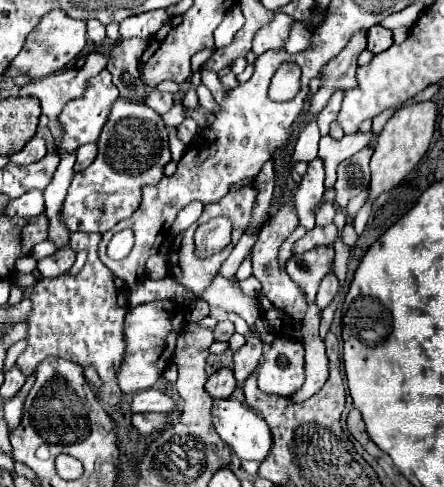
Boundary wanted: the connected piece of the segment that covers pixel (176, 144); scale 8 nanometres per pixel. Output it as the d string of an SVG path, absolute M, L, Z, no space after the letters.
M169 127L169 147L172 151L172 161L180 161L184 151L186 151L186 145L180 141L177 137L176 127Z

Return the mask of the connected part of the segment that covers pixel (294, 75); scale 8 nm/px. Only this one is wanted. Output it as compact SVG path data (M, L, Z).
M282 63L276 75L272 77L268 95L274 101L286 101L292 99L298 89L300 89L300 67L296 67L296 63Z

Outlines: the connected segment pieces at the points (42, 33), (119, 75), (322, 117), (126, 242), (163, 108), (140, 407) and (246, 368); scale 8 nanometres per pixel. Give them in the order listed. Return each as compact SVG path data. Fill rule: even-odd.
M54 9L40 19L40 23L34 27L34 31L28 33L22 51L14 57L14 61L8 65L4 75L10 79L18 77L18 75L28 75L30 81L44 79L48 75L62 71L84 49L84 45L86 45L86 23L68 17L60 9Z
M120 39L108 57L106 69L112 73L112 81L122 97L144 101L146 85L140 81L140 55L146 49L144 39Z
M336 91L336 93L330 97L328 105L324 107L324 111L318 115L316 123L318 123L318 129L320 129L322 135L328 135L328 127L330 127L330 123L336 119L336 115L338 115L338 111L340 111L342 97L344 97L344 91Z
M125 229L116 233L107 247L107 254L114 260L123 259L130 253L134 245L132 230Z
M154 89L154 91L150 91L150 95L146 97L146 105L152 107L156 113L164 115L174 106L173 95L156 91L156 89Z
M146 389L134 395L134 399L130 401L130 411L132 413L140 413L140 411L156 411L156 413L166 413L172 407L176 407L176 399L168 397L166 393L158 391L158 389Z
M248 337L246 343L234 353L234 377L240 383L246 381L246 377L256 369L256 365L262 359L262 341L258 337Z

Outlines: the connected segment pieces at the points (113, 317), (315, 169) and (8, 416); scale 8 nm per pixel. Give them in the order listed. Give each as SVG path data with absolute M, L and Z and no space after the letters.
M76 231L70 235L70 247L74 251L88 251L88 259L84 269L76 277L56 277L56 279L40 279L32 291L32 315L28 329L28 349L18 357L18 367L24 375L30 375L40 361L46 357L62 357L82 365L94 367L98 375L104 379L104 387L100 389L100 399L120 407L122 391L118 389L116 371L124 357L124 335L122 323L128 313L128 287L120 281L98 257L100 233L82 233Z
M314 159L308 163L308 171L296 189L296 211L300 217L300 225L304 229L314 227L314 207L320 201L320 195L324 193L324 163L322 159Z
M34 373L26 379L26 385L12 397L4 403L4 419L6 419L6 425L8 425L8 431L14 431L14 427L18 427L20 419L22 419L22 405L24 405L24 395L28 395L28 389L34 381Z

